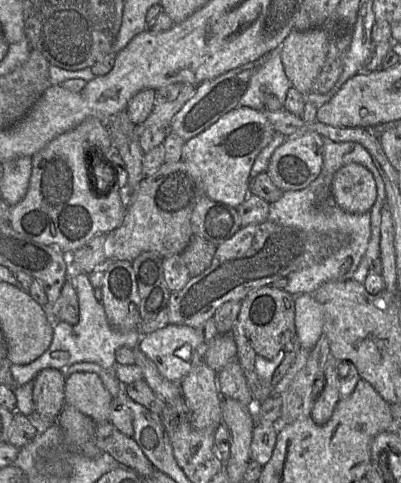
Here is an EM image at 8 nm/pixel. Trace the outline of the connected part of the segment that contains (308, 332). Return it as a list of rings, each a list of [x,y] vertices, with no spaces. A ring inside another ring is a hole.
[[[309,293],[295,296],[295,327],[301,347],[312,350],[323,334],[324,310]]]

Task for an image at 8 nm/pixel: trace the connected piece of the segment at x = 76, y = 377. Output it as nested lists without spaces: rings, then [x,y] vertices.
[[[74,372],[65,379],[65,402],[97,422],[110,421],[112,395],[99,375]]]

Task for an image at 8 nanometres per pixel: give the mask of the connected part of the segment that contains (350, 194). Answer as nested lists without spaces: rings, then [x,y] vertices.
[[[349,163],[335,173],[331,192],[338,207],[352,214],[370,212],[377,198],[373,175],[358,163]]]

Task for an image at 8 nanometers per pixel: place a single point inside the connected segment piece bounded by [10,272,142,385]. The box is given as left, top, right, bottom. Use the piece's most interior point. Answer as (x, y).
(92, 339)

